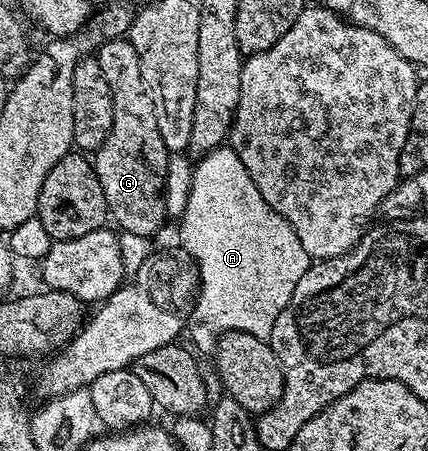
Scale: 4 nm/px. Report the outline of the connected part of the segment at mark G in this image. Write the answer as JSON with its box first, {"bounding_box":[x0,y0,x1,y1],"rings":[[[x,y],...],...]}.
{"bounding_box":[94,37,170,239],"rings":[[[127,37],[110,40],[95,57],[114,100],[112,131],[94,154],[96,175],[106,196],[111,221],[116,221],[115,225],[125,234],[151,239],[166,221],[164,185],[170,155],[166,144],[162,144],[162,132],[158,132],[152,93],[144,83],[138,52],[134,52],[134,44]]]}

